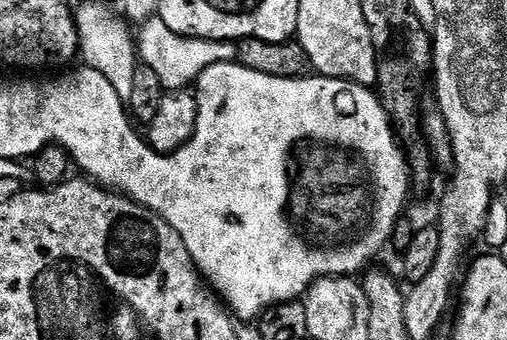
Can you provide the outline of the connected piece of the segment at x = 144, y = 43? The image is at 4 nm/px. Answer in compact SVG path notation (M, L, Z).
M154 16L144 22L137 36L140 61L151 68L166 91L182 91L196 83L203 70L217 64L238 61L237 44L232 41L203 40L197 37L181 36L167 26L164 17Z

